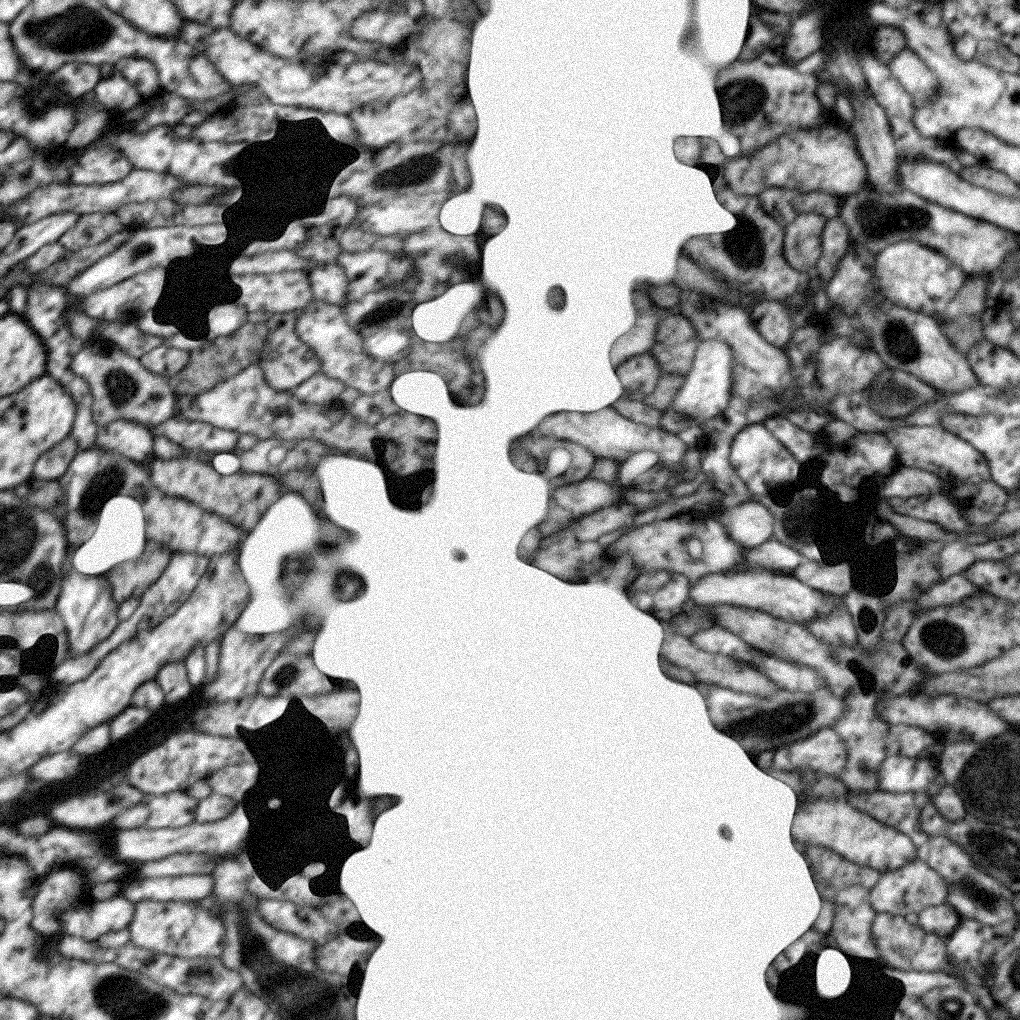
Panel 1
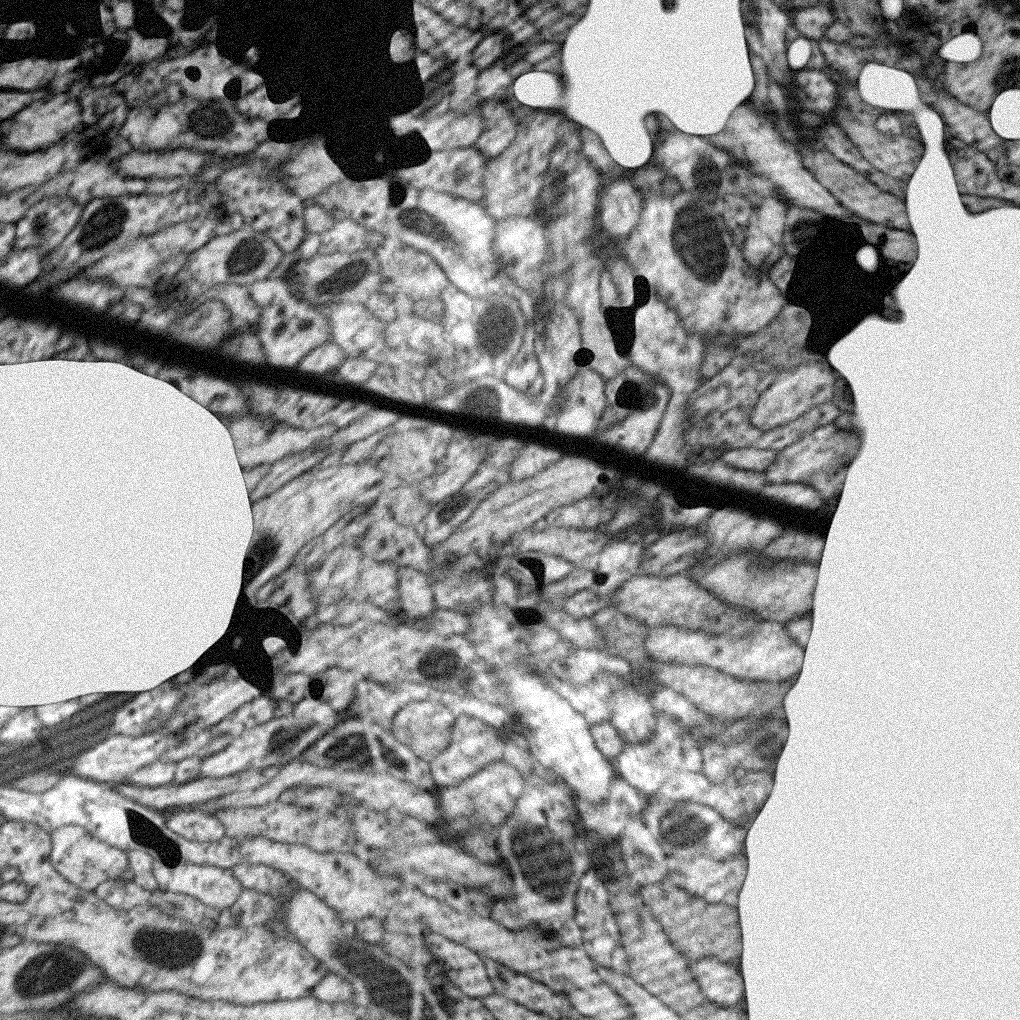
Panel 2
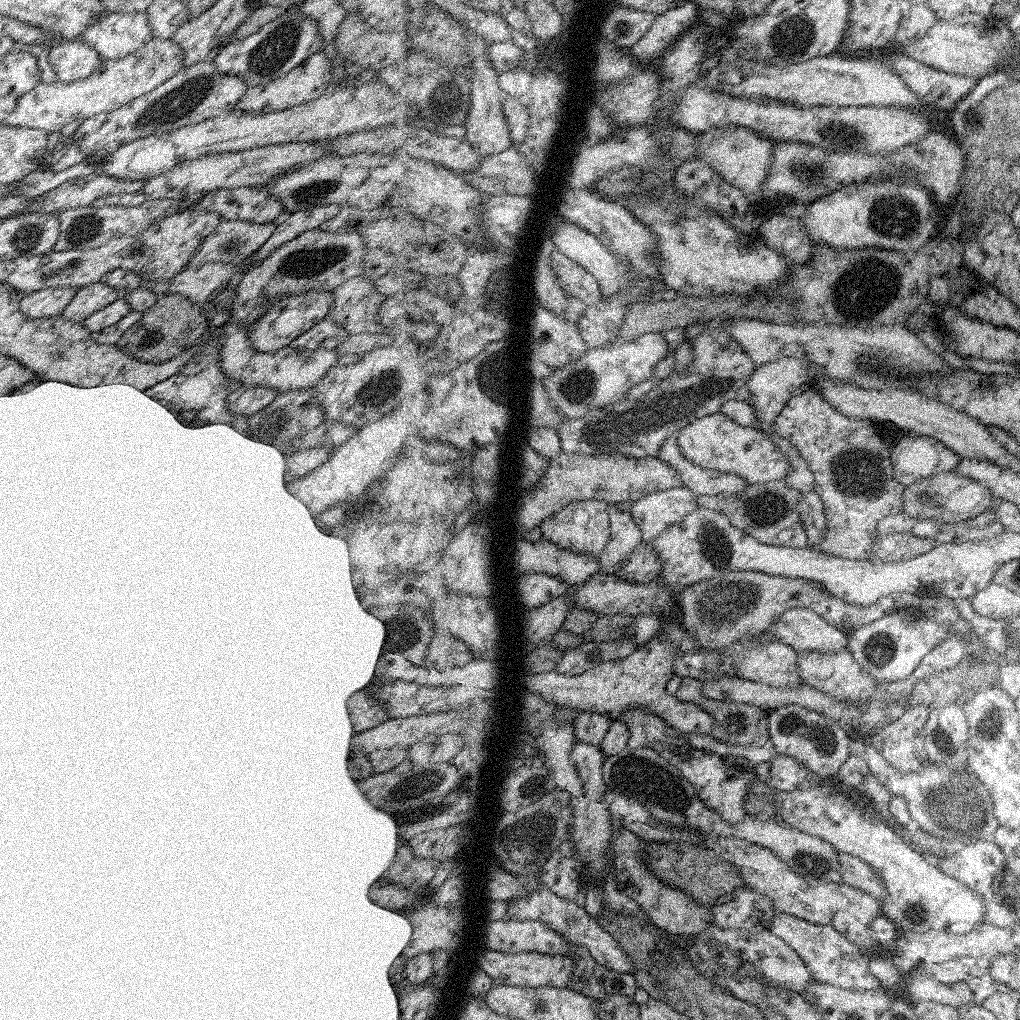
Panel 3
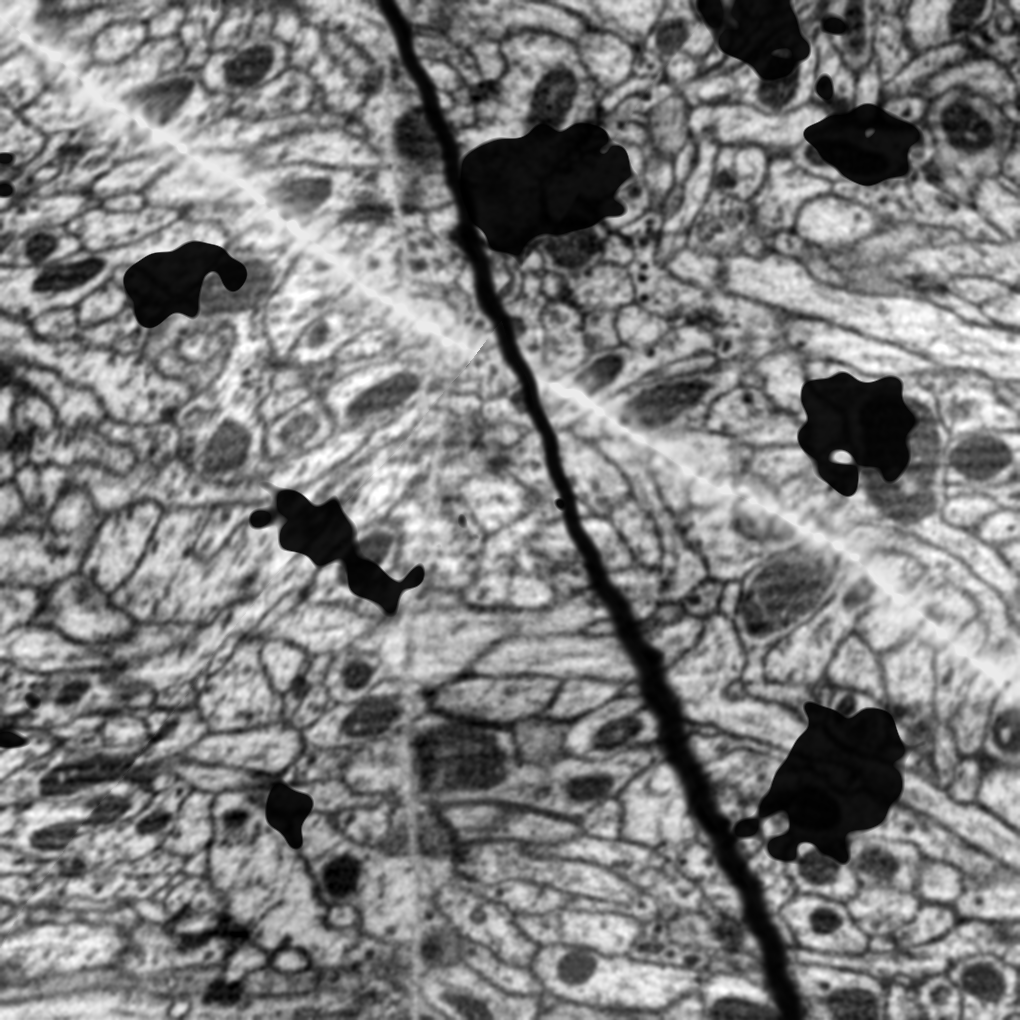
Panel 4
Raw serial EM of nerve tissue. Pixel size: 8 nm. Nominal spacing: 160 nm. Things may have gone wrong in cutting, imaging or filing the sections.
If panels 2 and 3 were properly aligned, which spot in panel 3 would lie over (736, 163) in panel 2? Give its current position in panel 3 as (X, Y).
(716, 126)

